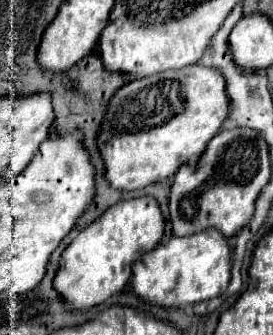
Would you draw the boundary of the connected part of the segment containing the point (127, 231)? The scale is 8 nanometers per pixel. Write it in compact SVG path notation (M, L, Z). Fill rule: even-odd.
M152 195L128 199L108 207L92 225L64 249L56 273L56 291L64 297L70 309L90 309L104 303L110 295L124 289L132 277L132 261L152 251L164 235L164 215Z

